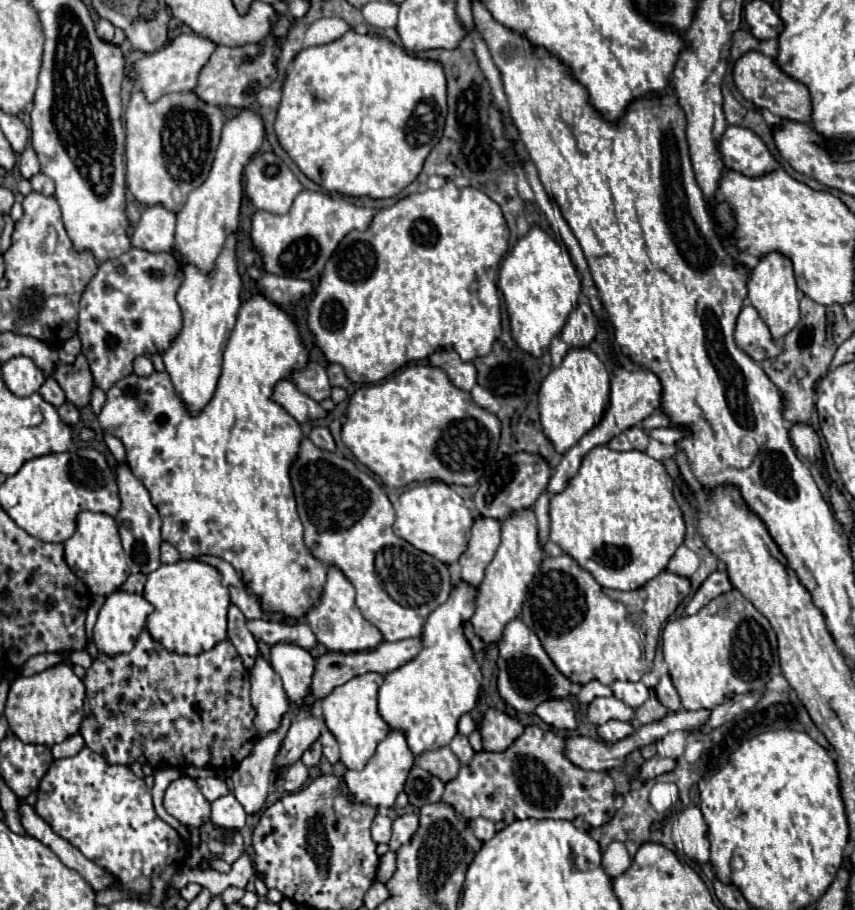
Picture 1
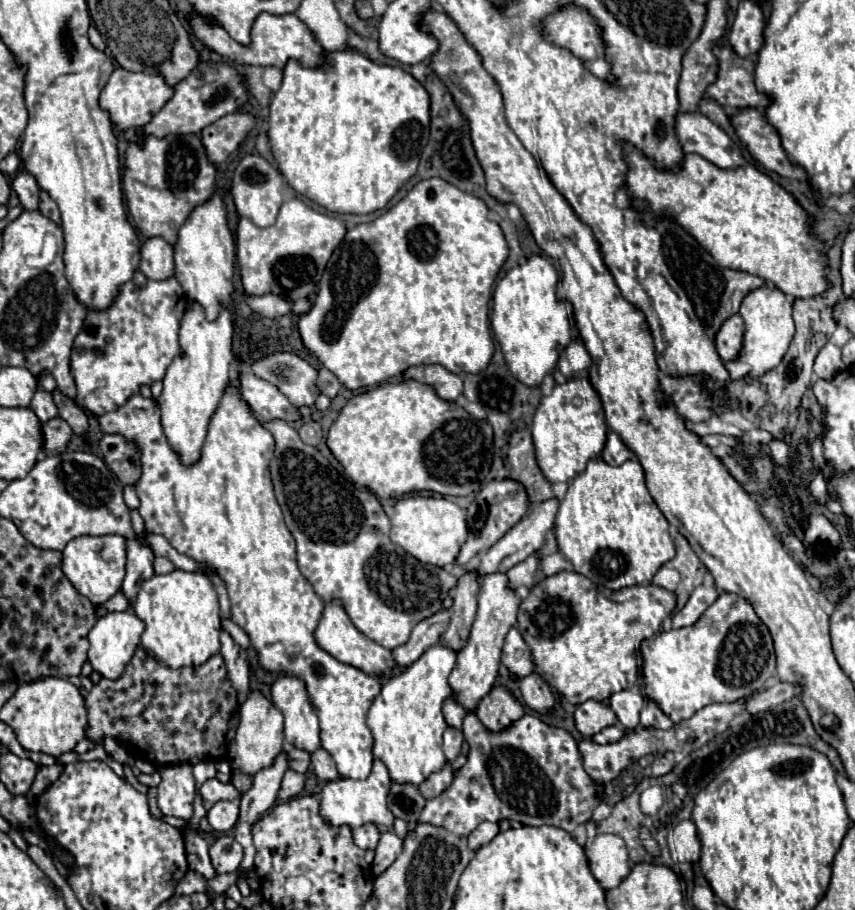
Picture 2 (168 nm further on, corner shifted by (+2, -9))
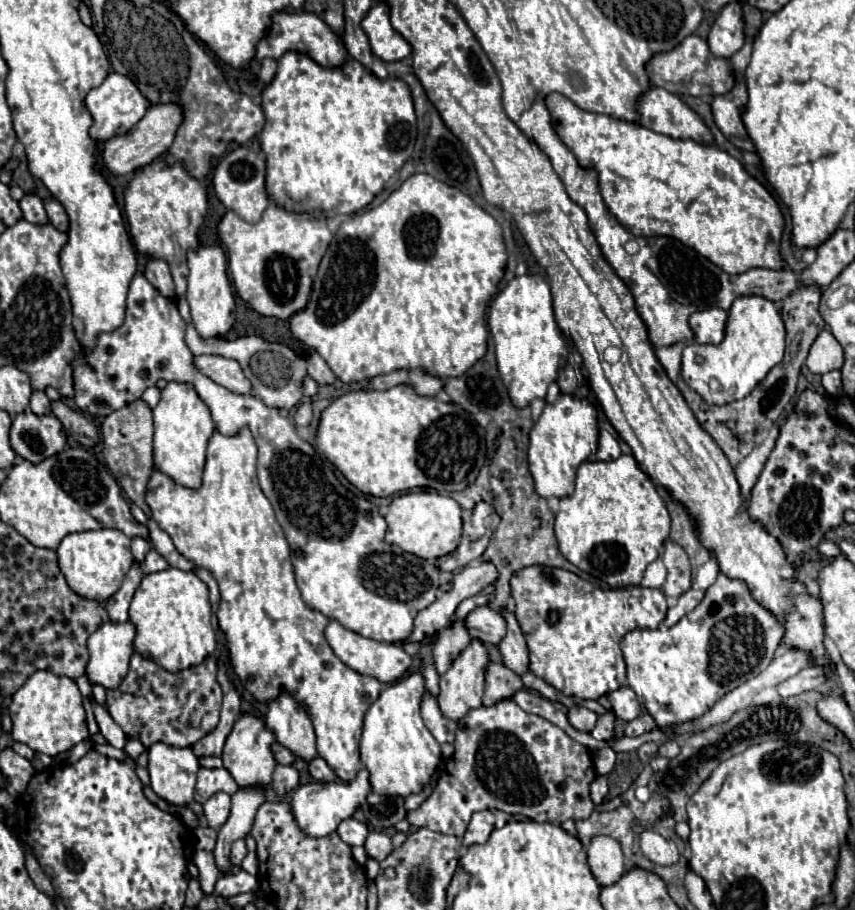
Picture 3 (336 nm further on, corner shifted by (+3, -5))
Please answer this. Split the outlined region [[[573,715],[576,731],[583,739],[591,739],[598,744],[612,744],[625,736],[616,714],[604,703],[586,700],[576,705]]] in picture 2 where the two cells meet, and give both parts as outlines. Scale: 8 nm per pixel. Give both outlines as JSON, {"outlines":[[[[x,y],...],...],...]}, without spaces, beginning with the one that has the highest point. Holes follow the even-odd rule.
{"outlines":[[[[591,699],[576,705],[573,715],[576,731],[583,739],[591,739],[600,730],[619,723],[616,714],[608,705]]],[[[614,725],[614,726],[607,726],[600,732],[597,732],[591,741],[594,741],[598,744],[612,744],[614,742],[618,742],[621,738],[625,736],[625,731],[622,726]]]]}

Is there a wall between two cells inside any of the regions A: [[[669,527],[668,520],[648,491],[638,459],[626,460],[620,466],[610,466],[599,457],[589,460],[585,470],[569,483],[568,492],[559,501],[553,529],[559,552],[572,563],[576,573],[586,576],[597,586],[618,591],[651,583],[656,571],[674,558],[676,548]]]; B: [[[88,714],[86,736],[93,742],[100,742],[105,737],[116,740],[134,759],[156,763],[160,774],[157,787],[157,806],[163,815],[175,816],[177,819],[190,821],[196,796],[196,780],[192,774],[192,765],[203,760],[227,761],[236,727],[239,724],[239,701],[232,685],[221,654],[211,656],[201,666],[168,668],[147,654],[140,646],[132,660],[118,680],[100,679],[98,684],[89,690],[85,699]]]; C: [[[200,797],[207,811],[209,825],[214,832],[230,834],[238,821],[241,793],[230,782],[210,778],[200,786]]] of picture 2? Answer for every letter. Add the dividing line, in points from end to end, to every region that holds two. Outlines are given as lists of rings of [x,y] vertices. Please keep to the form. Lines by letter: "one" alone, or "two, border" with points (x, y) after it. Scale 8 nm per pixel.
A: one
B: two, border (191, 765), (189, 763), (172, 763), (159, 767)
C: two, border (238, 801), (221, 799), (206, 810)

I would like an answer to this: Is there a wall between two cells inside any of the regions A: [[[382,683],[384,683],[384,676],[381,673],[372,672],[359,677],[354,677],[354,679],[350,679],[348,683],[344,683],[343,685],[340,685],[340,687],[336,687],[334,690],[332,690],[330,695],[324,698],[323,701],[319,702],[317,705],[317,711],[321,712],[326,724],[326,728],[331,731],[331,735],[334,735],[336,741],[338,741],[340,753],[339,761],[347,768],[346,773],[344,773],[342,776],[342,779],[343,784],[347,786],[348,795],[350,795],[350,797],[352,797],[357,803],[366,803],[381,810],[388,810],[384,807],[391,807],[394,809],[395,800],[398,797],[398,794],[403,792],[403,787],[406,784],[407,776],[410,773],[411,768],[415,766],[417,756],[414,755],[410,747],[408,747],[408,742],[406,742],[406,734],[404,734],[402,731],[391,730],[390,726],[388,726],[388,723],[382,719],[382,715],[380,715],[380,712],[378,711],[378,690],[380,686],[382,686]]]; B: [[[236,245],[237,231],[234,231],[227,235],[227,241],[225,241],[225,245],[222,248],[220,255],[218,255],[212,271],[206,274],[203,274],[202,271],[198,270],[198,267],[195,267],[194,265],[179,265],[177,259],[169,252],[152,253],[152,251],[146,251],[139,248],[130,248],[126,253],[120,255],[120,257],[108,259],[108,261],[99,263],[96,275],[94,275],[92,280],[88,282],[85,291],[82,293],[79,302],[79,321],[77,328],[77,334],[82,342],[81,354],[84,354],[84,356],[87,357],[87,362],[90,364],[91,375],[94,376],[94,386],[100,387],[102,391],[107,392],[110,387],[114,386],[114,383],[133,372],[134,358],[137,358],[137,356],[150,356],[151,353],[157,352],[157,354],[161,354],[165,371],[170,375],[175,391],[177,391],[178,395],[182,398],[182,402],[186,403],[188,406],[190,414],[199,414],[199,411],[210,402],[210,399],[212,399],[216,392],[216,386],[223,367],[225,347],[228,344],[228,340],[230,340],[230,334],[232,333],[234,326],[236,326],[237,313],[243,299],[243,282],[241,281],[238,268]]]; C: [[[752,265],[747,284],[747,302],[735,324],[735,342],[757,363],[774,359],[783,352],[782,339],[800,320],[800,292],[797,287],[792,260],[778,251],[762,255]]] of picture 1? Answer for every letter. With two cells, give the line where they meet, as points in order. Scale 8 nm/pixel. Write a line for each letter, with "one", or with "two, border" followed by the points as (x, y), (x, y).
A: two, border (390, 729), (377, 745), (372, 756), (360, 769), (347, 770)
B: two, border (183, 266), (181, 283), (175, 293), (175, 300), (181, 313), (181, 327), (161, 354)
C: two, border (746, 302), (758, 313), (769, 329), (769, 332), (775, 338), (781, 340)

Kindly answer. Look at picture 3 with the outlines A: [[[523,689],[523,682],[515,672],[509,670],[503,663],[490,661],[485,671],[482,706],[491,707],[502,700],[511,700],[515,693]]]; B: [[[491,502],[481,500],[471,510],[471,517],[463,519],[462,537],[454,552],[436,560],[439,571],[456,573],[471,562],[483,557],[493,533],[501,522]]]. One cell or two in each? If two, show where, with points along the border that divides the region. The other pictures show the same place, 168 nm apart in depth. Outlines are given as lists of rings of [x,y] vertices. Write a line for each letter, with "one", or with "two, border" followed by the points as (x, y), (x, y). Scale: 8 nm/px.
A: one
B: one

